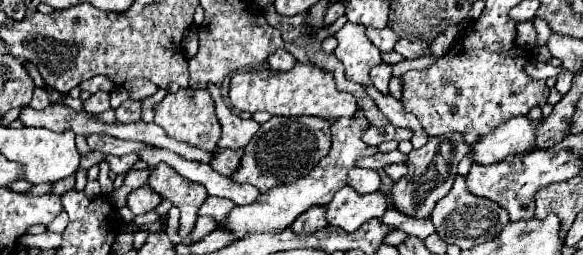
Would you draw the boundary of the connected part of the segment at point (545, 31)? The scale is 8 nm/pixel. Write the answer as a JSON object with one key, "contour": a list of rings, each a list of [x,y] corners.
{"contour":[[[534,18],[532,20],[532,24],[534,24],[534,28],[536,28],[536,32],[538,32],[538,40],[536,40],[536,44],[540,46],[540,44],[546,44],[546,40],[548,40],[548,34],[550,34],[550,28],[548,28],[548,24],[542,20],[542,18]]]}

